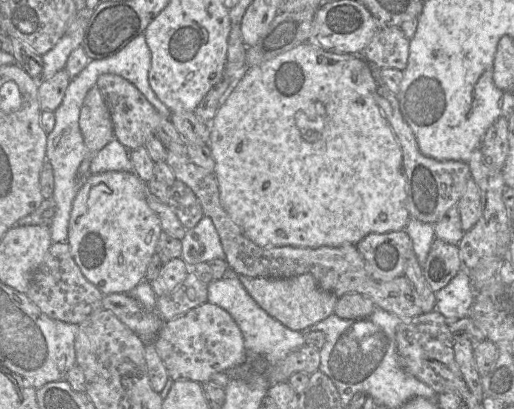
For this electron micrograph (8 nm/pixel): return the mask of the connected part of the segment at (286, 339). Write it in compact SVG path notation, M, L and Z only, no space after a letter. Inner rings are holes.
M229 272L220 280L208 284L208 301L226 310L237 323L244 339L249 365L256 357L262 357L266 363L276 363L289 353L305 345L304 335L300 331L287 328L270 316L250 296L239 279L239 275Z

